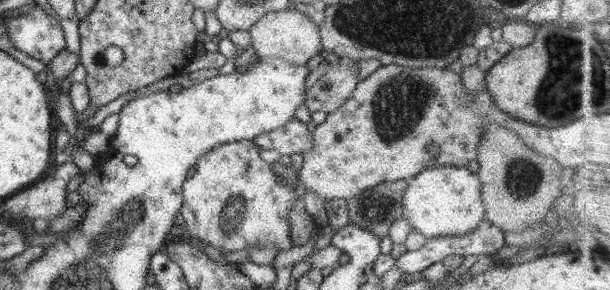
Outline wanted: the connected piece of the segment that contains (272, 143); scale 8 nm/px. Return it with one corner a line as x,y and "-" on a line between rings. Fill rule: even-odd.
293,117
283,127
259,134
252,139
262,149
275,149
281,155
303,153
314,147
313,133
307,130
306,124

